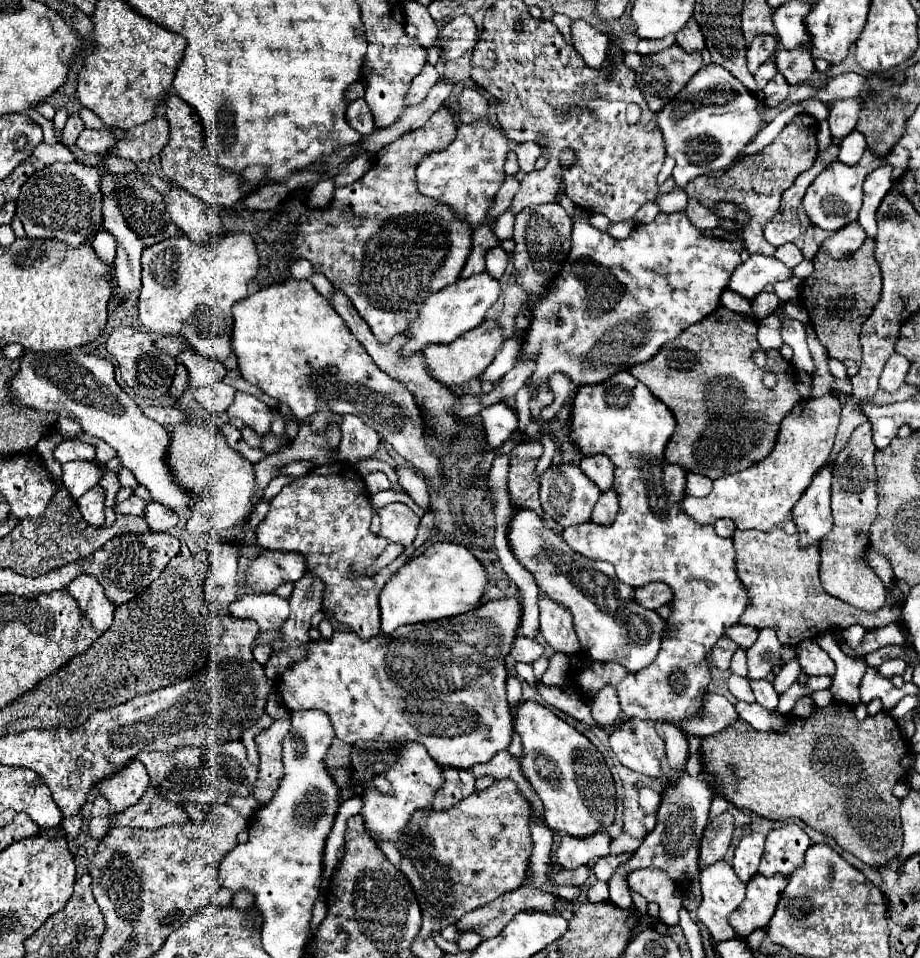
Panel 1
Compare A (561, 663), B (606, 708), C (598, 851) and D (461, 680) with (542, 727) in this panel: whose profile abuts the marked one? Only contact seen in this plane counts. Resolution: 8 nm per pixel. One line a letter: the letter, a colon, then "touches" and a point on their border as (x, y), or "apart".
A: apart
B: apart
C: touches (583, 836)
D: touches (513, 720)

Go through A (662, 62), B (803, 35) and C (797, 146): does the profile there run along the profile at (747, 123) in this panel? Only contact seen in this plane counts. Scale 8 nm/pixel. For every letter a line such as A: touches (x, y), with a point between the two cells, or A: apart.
A: touches (680, 91)
B: apart
C: touches (698, 177)

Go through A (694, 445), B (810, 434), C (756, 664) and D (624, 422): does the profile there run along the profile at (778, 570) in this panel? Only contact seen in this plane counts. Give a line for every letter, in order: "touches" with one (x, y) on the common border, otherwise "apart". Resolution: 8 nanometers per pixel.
A: apart
B: touches (757, 529)
C: touches (775, 633)
D: touches (739, 580)

